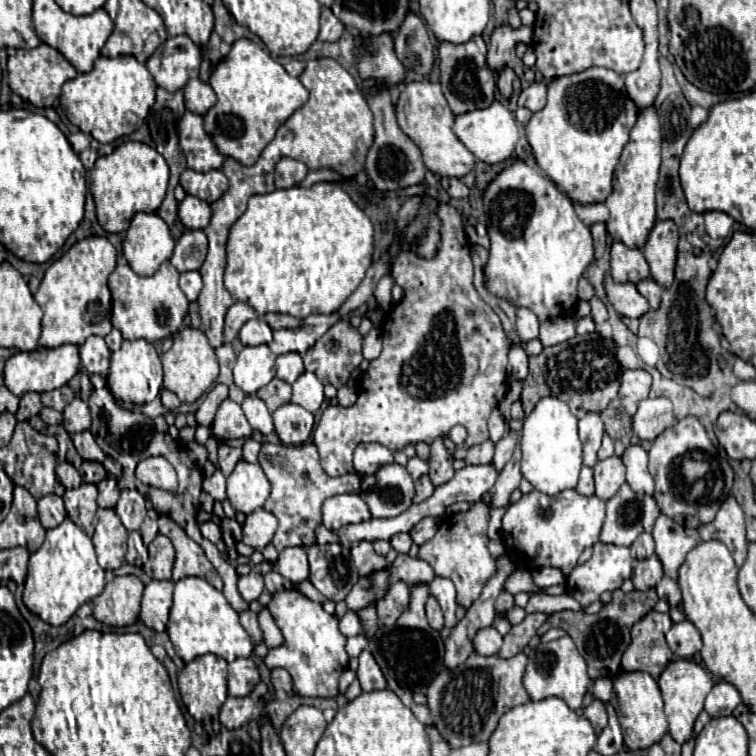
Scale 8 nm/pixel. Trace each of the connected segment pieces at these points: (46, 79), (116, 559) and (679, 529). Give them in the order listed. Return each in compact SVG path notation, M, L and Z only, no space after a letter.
M41 44L33 50L17 50L13 56L9 56L7 70L11 90L37 108L53 106L61 94L61 86L77 76L77 70L65 60L65 56L47 44Z
M97 510L97 526L93 534L99 566L103 570L115 570L125 562L127 554L127 530L113 510Z
M659 514L655 522L653 538L655 538L655 554L659 556L665 574L677 580L677 570L683 564L687 552L697 544L697 540L687 536L683 526L679 526L669 516L663 514Z

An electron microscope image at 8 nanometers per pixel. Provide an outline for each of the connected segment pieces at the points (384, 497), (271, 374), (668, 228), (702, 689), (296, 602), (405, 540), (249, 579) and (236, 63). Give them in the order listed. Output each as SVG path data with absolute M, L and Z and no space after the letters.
M395 462L383 464L383 468L379 468L379 472L375 472L375 476L361 476L361 488L363 488L363 492L359 492L359 496L365 500L371 516L375 516L375 518L399 516L401 512L405 512L411 506L411 500L415 496L413 478L409 476L405 466L395 464Z
M245 346L233 368L235 384L245 394L255 394L275 378L275 354L265 346Z
M661 220L649 232L649 238L643 246L643 254L651 268L651 278L669 288L673 284L675 258L677 258L677 226L673 220Z
M671 660L667 664L667 668L663 670L663 674L659 676L659 688L665 700L665 714L669 720L669 734L673 736L675 742L685 744L687 740L691 740L693 736L693 724L699 716L699 712L703 710L703 702L705 696L711 692L713 688L713 680L711 676L693 660Z
M281 590L273 594L269 602L269 612L283 632L283 646L271 648L265 656L265 664L273 668L285 668L293 678L293 688L301 696L313 698L335 698L337 682L343 670L347 668L349 656L345 652L345 636L337 628L337 618L327 614L319 602L305 598L297 590Z
M399 534L399 536L395 536L395 538L391 540L391 546L393 546L397 552L401 552L401 554L407 554L409 548L411 548L411 544L413 544L413 540L411 540L409 534Z
M265 560L261 564L255 564L247 576L239 578L239 594L243 596L245 602L253 602L263 594L263 590L265 590L263 578L271 570L273 570L273 564L269 560Z
M247 38L231 46L225 60L213 68L209 84L217 94L217 104L203 116L205 132L219 148L219 154L235 158L243 166L253 166L257 162L277 128L309 98L299 78L289 76L279 62Z

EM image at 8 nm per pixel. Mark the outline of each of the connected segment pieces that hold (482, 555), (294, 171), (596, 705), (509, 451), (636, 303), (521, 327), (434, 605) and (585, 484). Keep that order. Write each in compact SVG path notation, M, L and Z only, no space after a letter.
M483 502L471 504L467 512L443 516L437 534L419 548L419 558L425 560L437 576L453 580L457 588L457 604L469 608L481 594L481 588L495 572L495 558L487 550L487 524L489 510Z
M281 158L275 166L275 188L293 188L297 186L309 168L293 158Z
M593 700L593 702L585 708L583 716L585 716L593 726L595 726L595 732L599 734L599 732L605 728L605 724L607 724L607 710L605 710L605 702L601 702L601 700Z
M509 430L497 444L495 444L495 458L493 458L493 468L497 472L501 472L505 468L505 464L509 462L509 458L513 456L513 450L515 450L515 444L517 444L517 432Z
M607 274L605 292L607 292L607 298L611 300L613 308L617 310L617 314L621 314L625 318L641 318L641 316L645 316L649 312L649 304L637 292L635 284L629 284L629 282L627 284L617 284Z
M517 308L517 334L523 342L539 338L539 322L529 308Z
M429 596L429 600L427 600L427 620L429 620L429 626L433 630L443 628L443 612L441 612L439 602L433 596Z
M583 466L581 468L581 476L579 476L579 484L575 488L579 494L583 496L591 496L595 492L595 486L593 486L593 468L589 466Z

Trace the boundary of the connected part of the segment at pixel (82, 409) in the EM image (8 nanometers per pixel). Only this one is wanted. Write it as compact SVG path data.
M75 398L73 402L67 404L67 408L63 410L63 428L69 434L77 434L83 430L89 430L91 426L91 416L89 416L89 408L81 398Z

